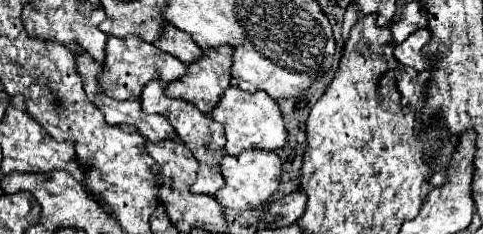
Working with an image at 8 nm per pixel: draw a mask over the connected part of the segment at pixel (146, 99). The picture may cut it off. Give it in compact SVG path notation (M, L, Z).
M157 79L149 81L145 85L145 89L141 91L141 105L143 105L145 113L165 115L169 119L169 123L175 127L179 139L193 151L193 155L201 163L199 173L197 173L197 181L193 183L193 193L213 195L213 193L217 193L217 189L225 187L225 179L221 175L221 159L225 155L225 129L223 129L223 125L213 121L209 115L201 113L195 105L185 103L183 99L169 99L165 95L161 81L157 81Z

